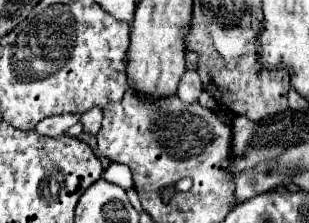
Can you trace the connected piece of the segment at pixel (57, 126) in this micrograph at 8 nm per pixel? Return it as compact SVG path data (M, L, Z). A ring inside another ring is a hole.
M58 114L58 116L52 116L52 118L42 120L34 130L36 130L40 136L56 138L56 136L66 134L66 130L68 130L70 126L74 126L78 120L80 120L80 114Z

